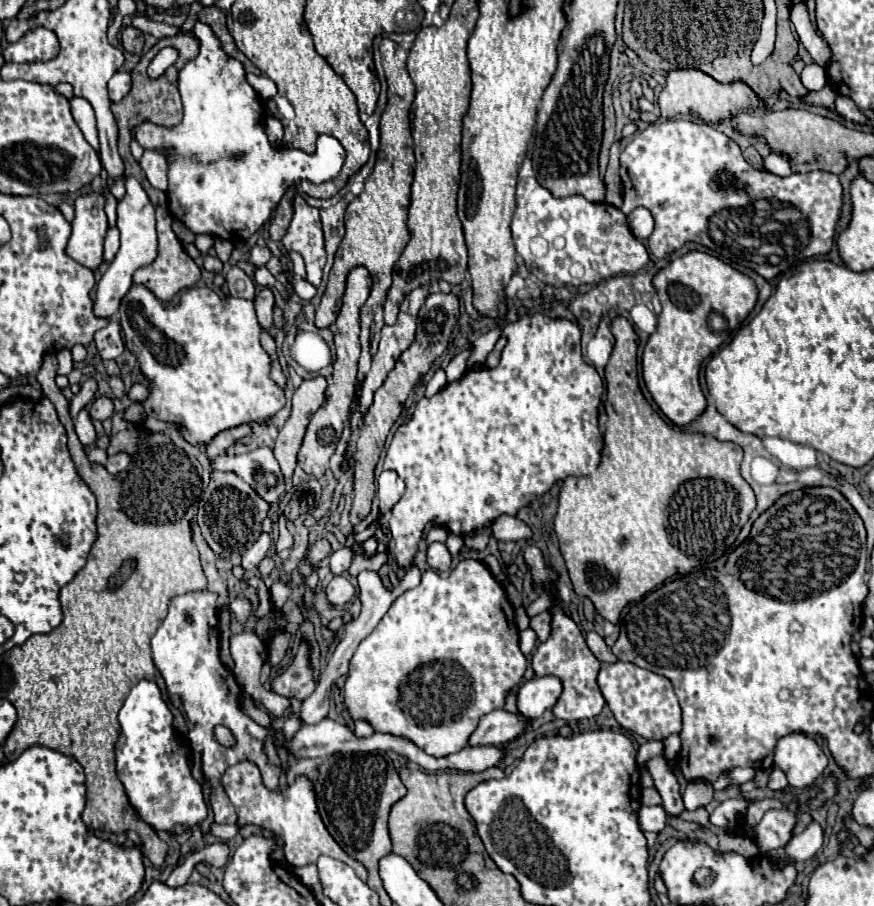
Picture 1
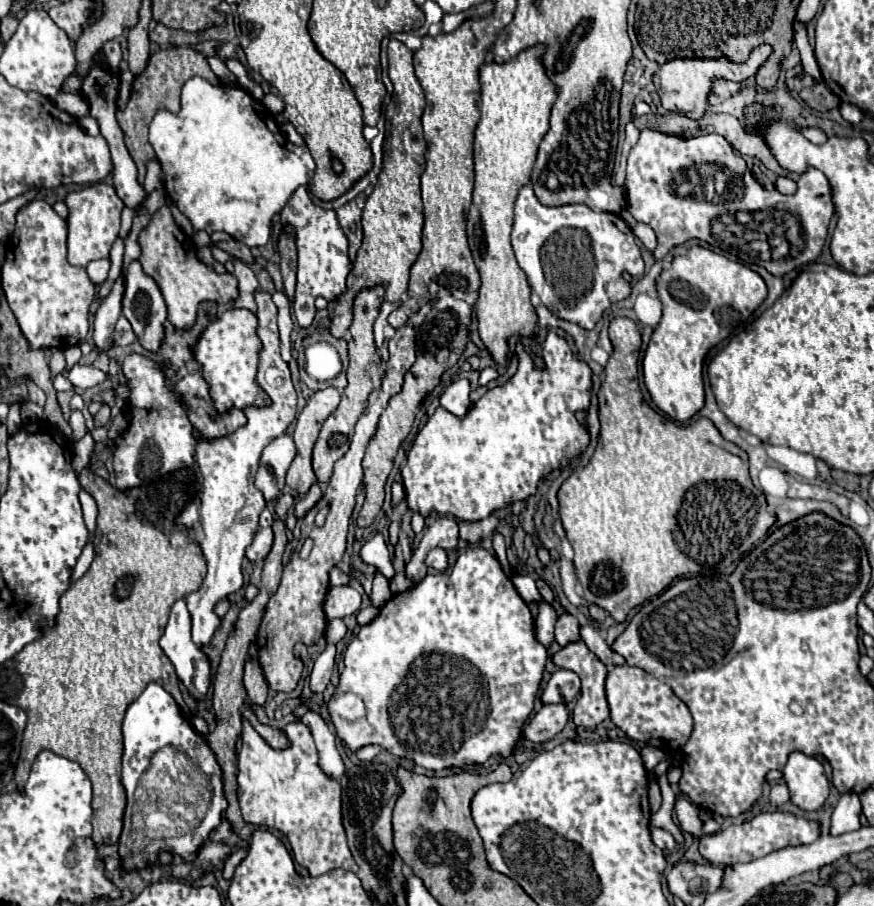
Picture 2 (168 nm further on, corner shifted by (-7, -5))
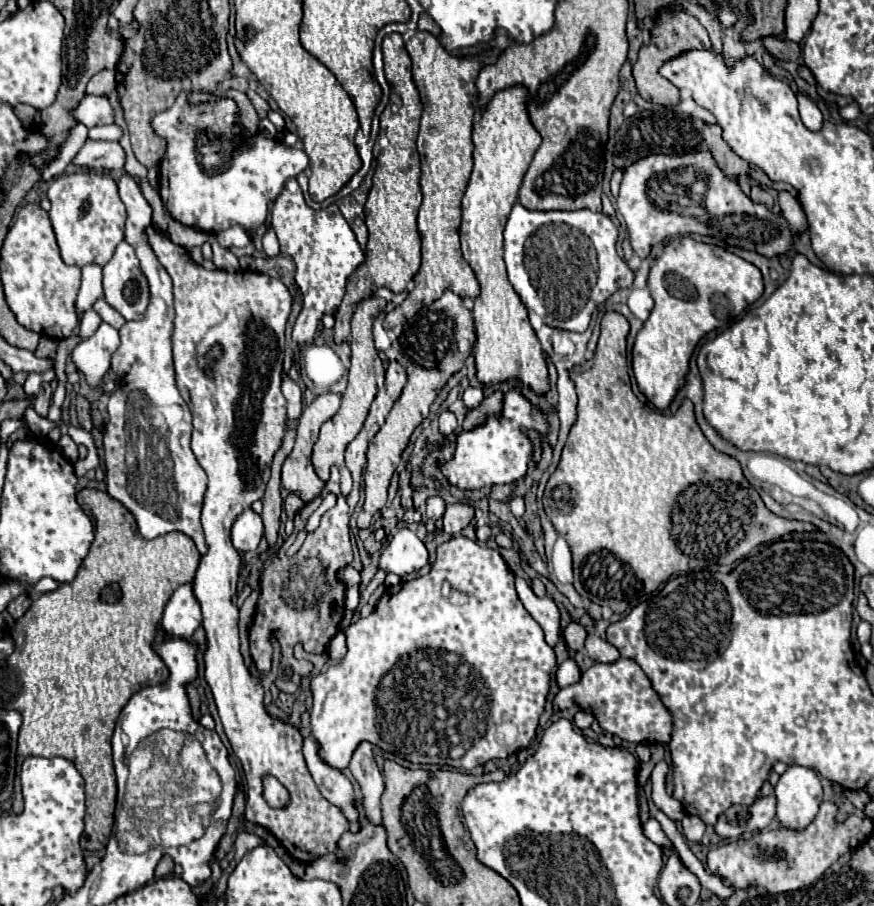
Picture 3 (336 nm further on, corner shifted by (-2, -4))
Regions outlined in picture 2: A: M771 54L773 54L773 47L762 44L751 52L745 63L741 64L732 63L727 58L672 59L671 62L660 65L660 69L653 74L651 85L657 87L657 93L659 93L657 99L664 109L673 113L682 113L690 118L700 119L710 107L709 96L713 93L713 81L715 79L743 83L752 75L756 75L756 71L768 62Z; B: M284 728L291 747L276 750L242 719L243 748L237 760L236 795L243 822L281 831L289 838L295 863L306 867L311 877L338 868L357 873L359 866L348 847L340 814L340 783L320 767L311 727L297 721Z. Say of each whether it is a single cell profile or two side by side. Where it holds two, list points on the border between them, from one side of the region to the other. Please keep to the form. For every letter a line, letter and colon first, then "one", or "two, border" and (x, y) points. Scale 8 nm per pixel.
A: one
B: one

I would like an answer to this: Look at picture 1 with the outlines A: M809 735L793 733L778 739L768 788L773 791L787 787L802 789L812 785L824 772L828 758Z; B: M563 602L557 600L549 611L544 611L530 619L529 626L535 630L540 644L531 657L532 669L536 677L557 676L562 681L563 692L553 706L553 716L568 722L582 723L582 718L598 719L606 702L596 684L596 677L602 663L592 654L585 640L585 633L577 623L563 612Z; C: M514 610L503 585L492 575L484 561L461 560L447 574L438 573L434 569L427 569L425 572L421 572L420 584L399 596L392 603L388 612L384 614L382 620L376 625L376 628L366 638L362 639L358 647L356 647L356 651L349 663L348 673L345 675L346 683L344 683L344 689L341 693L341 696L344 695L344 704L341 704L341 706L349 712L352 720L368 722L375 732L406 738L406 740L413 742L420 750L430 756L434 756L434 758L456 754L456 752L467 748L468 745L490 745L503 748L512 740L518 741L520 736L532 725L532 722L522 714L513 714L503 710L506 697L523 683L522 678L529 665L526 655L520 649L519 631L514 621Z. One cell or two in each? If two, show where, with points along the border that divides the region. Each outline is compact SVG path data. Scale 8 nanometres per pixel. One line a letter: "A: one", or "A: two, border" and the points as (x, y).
A: two, border (773, 767), (777, 767), (785, 775), (789, 786)
B: two, border (550, 611), (551, 631), (540, 643)
C: two, border (502, 709), (493, 709), (477, 723), (467, 739), (468, 744)

